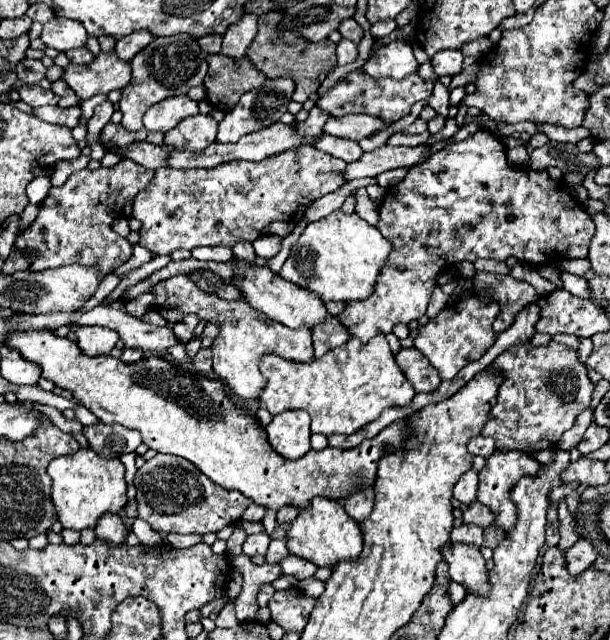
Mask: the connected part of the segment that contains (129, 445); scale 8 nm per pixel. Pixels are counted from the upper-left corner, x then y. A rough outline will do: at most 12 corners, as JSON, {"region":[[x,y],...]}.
{"region":[[120,425],[84,427],[90,447],[100,457],[136,451],[140,433]]}

